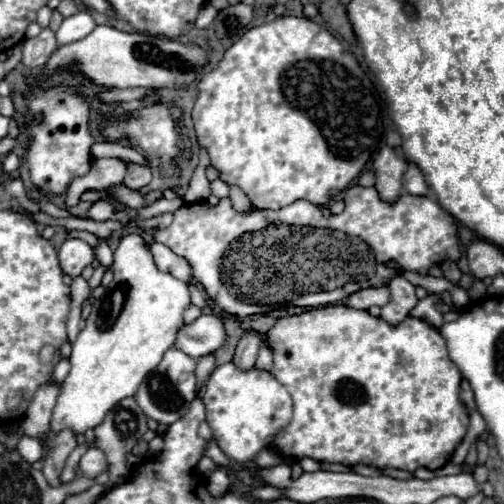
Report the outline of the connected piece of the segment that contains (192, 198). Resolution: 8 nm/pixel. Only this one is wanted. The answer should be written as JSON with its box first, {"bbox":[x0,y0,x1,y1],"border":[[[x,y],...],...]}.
{"bbox":[184,149,210,203],"border":[[[200,149],[200,165],[188,185],[188,191],[184,195],[186,203],[196,203],[196,201],[206,201],[210,197],[210,181],[206,179],[204,171],[208,167],[208,155],[206,149]]]}

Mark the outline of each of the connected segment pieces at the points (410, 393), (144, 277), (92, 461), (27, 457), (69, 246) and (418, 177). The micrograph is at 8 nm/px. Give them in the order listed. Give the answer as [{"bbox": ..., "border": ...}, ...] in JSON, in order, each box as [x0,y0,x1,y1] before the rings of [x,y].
[{"bbox":[266,305,468,473],"border":[[[328,305],[282,317],[266,337],[274,357],[270,373],[294,399],[292,421],[272,443],[276,451],[294,459],[312,457],[342,465],[364,463],[378,469],[394,467],[412,473],[418,467],[432,471],[444,467],[464,439],[468,413],[458,399],[462,375],[448,359],[446,343],[438,329],[426,321],[406,317],[402,323],[390,325],[380,317],[372,317],[368,311]]]},{"bbox":[52,233,190,435],"border":[[[140,233],[126,235],[118,249],[114,251],[114,279],[106,289],[104,299],[96,299],[92,303],[92,313],[86,319],[84,331],[80,331],[76,343],[72,345],[70,355],[70,373],[62,383],[62,391],[58,395],[58,403],[52,413],[52,431],[62,431],[66,427],[74,429],[76,435],[84,433],[90,427],[102,423],[106,411],[110,411],[118,401],[132,397],[142,383],[142,379],[160,363],[166,349],[170,349],[176,341],[176,333],[184,325],[184,311],[190,307],[190,291],[188,283],[166,275],[154,267],[154,261],[148,253],[146,241]]]},{"bbox":[80,447,108,477],"border":[[[90,447],[90,449],[82,455],[82,459],[80,459],[80,471],[82,471],[86,477],[96,477],[96,475],[100,475],[106,467],[108,467],[106,455],[104,455],[104,451],[100,451],[98,447]]]},{"bbox":[18,437,42,461],"border":[[[22,437],[18,443],[18,453],[24,461],[40,461],[42,459],[42,445],[34,437]]]},{"bbox":[58,239,94,277],"border":[[[66,239],[58,251],[60,267],[66,275],[78,277],[84,267],[88,267],[94,259],[94,251],[82,239]]]},{"bbox":[402,163,432,197],"border":[[[410,163],[408,171],[404,173],[402,185],[404,185],[404,191],[406,191],[406,193],[410,193],[410,195],[424,195],[424,197],[432,197],[432,191],[430,191],[430,187],[428,187],[428,185],[426,185],[426,181],[424,181],[422,171],[420,171],[414,163]]]}]

